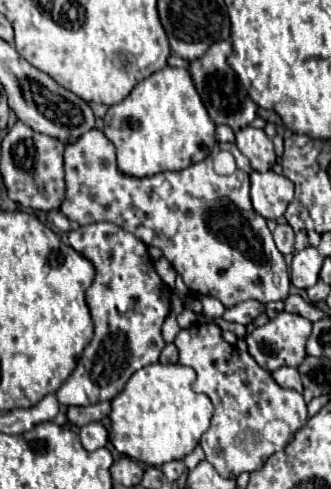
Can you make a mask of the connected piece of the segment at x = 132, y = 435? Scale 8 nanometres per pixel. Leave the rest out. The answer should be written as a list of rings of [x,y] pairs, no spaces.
[[[149,365],[137,371],[125,389],[111,401],[111,443],[119,455],[139,463],[161,467],[189,455],[207,431],[213,403],[207,395],[193,391],[195,371],[183,365]]]

